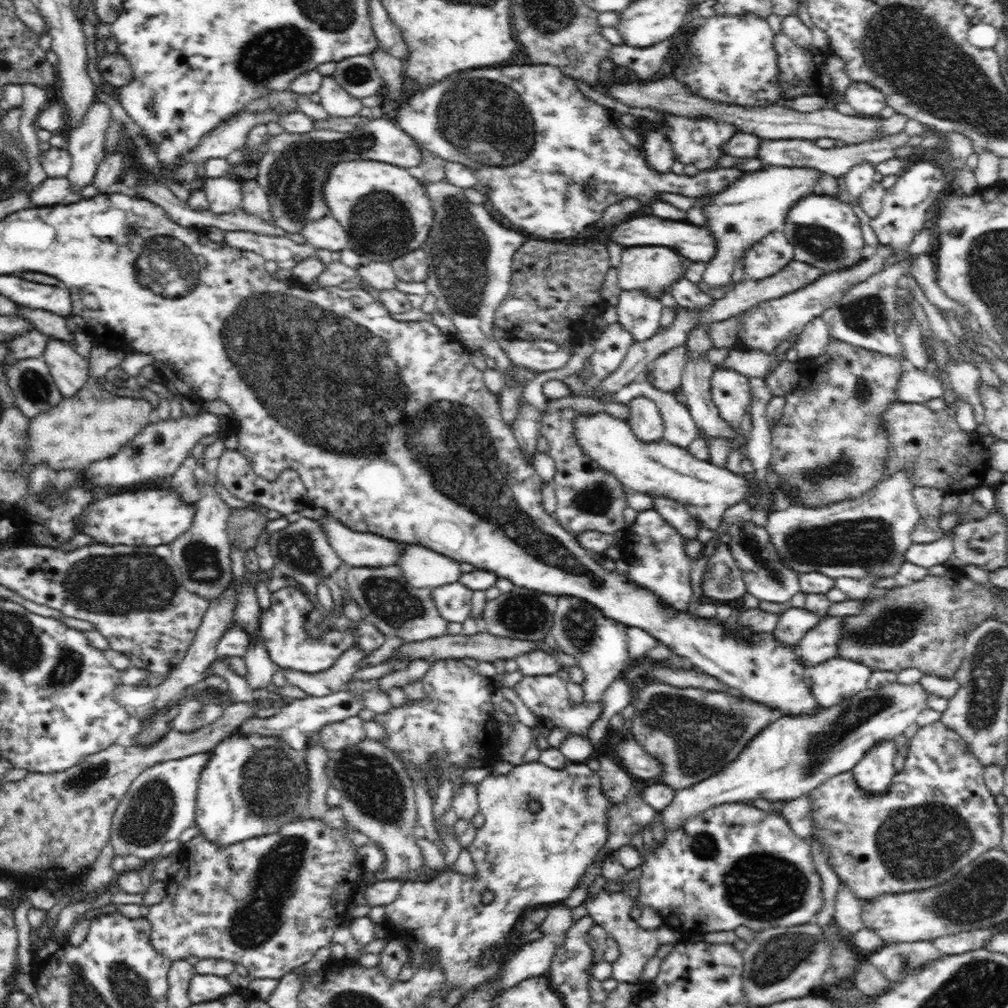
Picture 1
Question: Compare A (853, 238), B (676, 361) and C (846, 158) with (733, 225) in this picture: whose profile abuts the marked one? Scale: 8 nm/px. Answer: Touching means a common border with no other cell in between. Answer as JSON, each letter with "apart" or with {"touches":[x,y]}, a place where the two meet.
{"A":{"touches":[791,208]},"B":"apart","C":{"touches":[796,167]}}

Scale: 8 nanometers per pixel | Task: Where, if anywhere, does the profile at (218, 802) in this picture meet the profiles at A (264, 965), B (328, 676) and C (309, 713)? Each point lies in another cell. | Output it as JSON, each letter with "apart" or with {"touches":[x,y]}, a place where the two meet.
{"A":{"touches":[249,837]},"B":"apart","C":{"touches":[268,735]}}

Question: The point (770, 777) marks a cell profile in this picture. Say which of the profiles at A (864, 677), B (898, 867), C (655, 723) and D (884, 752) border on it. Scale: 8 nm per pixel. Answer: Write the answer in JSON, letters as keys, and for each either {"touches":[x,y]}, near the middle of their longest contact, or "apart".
{"A":{"touches":[841,700]},"B":{"touches":[827,779]},"C":{"touches":[730,761]},"D":{"touches":[869,749]}}

